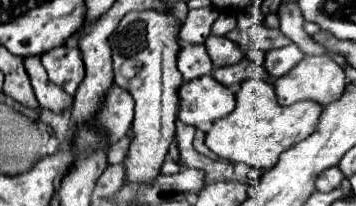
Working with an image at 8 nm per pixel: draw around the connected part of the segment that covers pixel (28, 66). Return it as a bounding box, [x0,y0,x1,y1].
[25,56,73,114]

